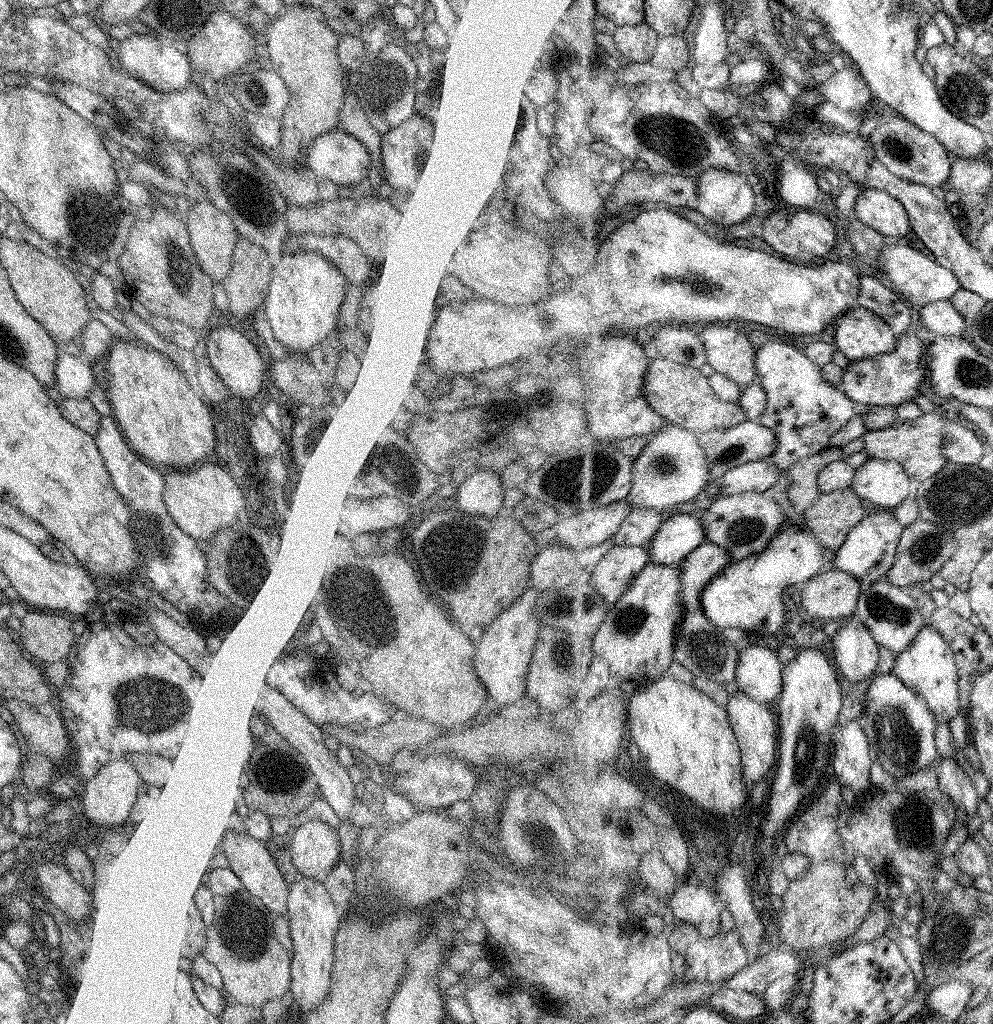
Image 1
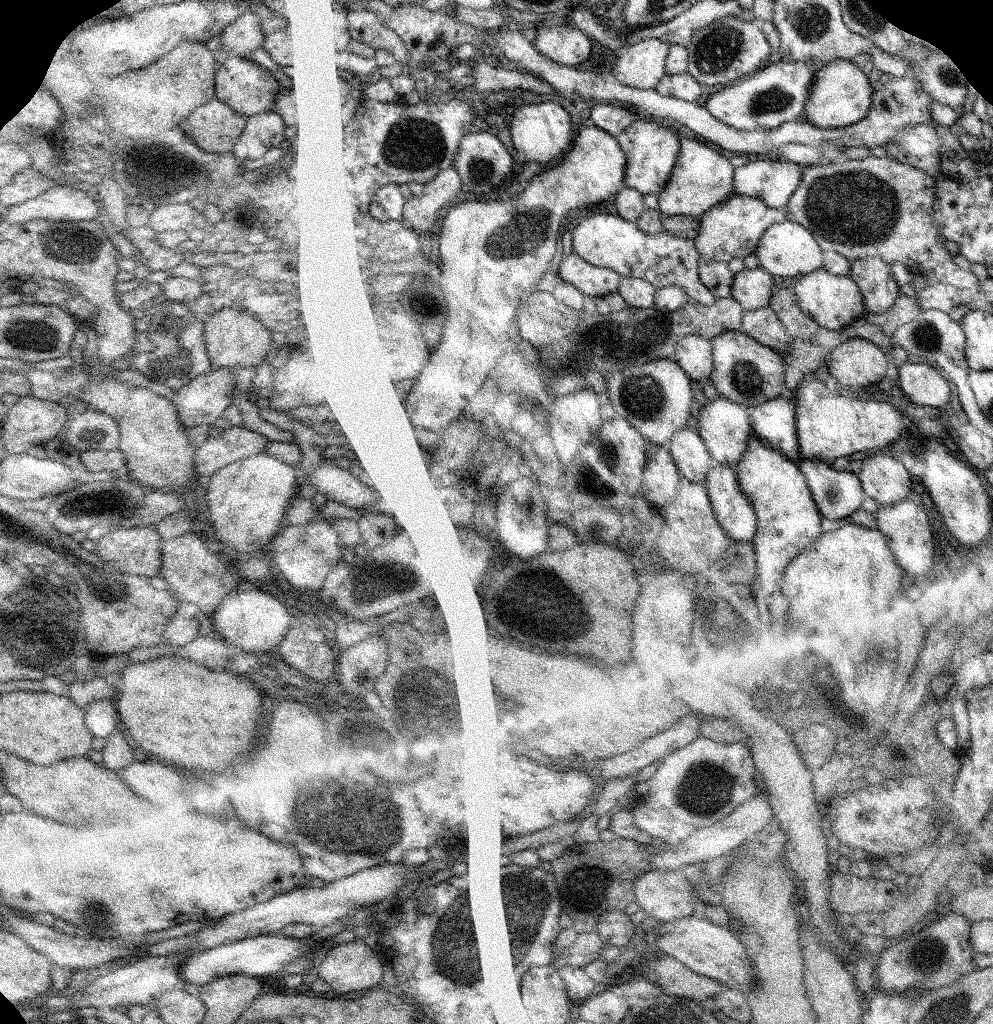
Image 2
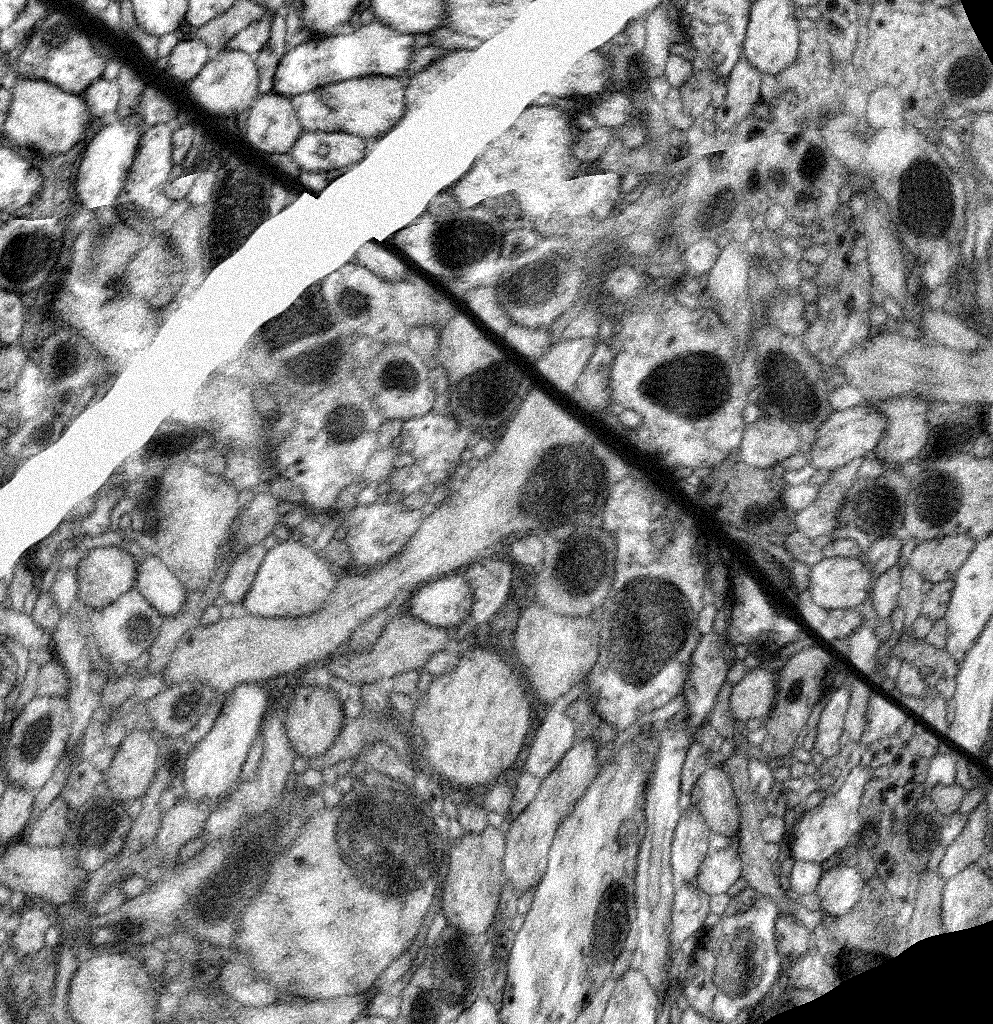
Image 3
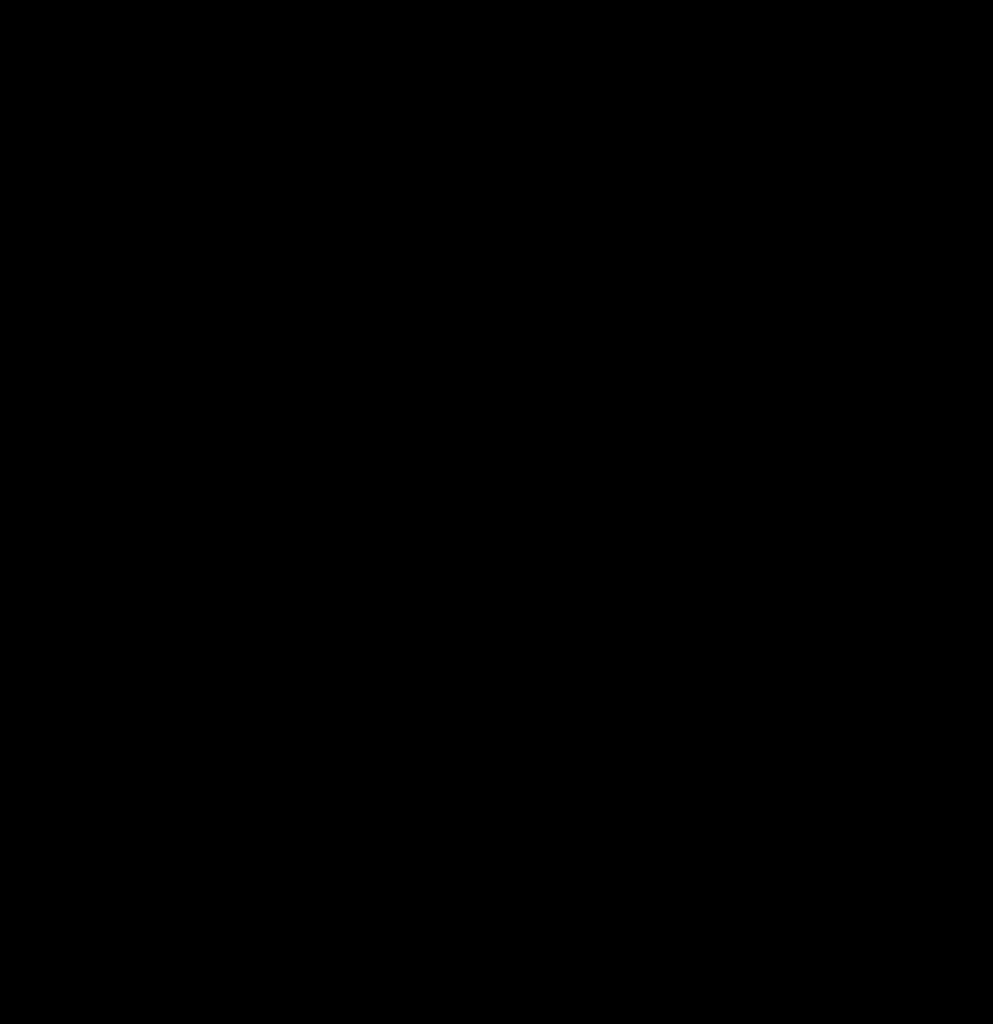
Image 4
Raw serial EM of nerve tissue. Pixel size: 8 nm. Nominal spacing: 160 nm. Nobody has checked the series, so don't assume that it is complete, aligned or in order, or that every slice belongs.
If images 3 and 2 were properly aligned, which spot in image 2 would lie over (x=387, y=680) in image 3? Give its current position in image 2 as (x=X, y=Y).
(x=175, y=610)

